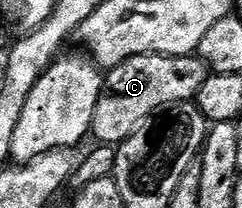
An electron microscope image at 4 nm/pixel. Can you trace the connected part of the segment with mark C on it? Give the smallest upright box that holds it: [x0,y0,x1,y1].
[90,54,210,145]

